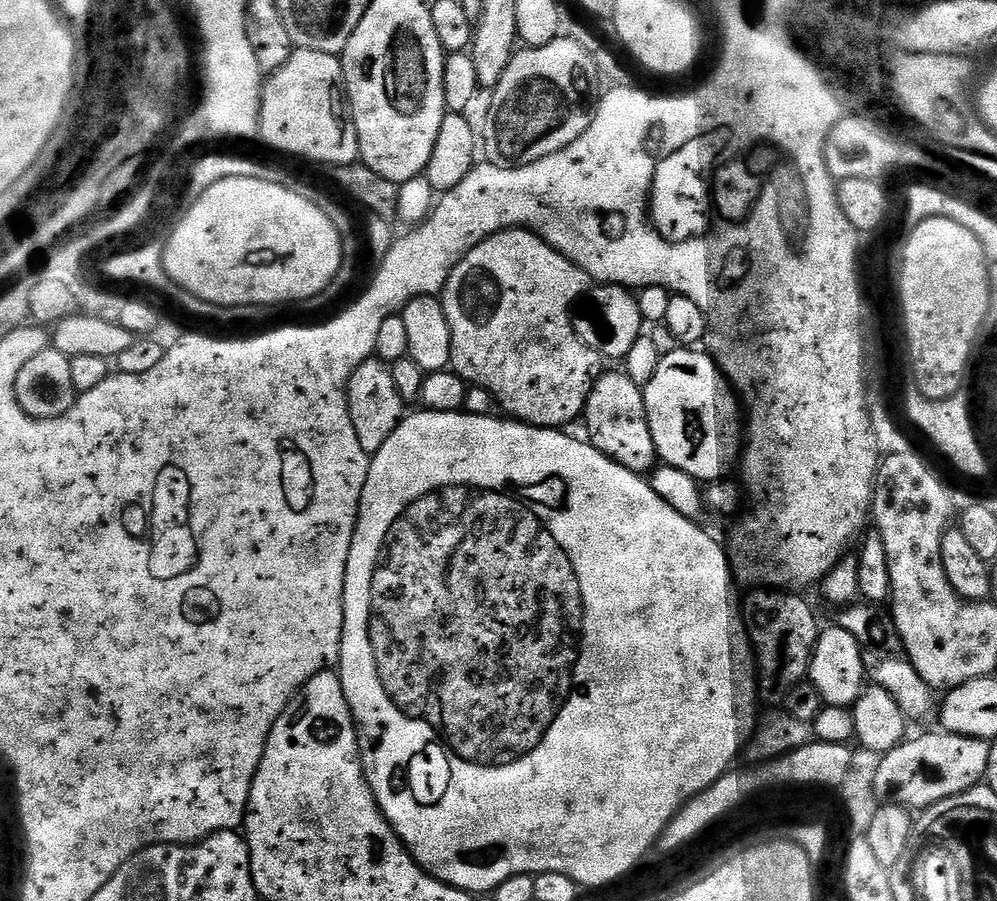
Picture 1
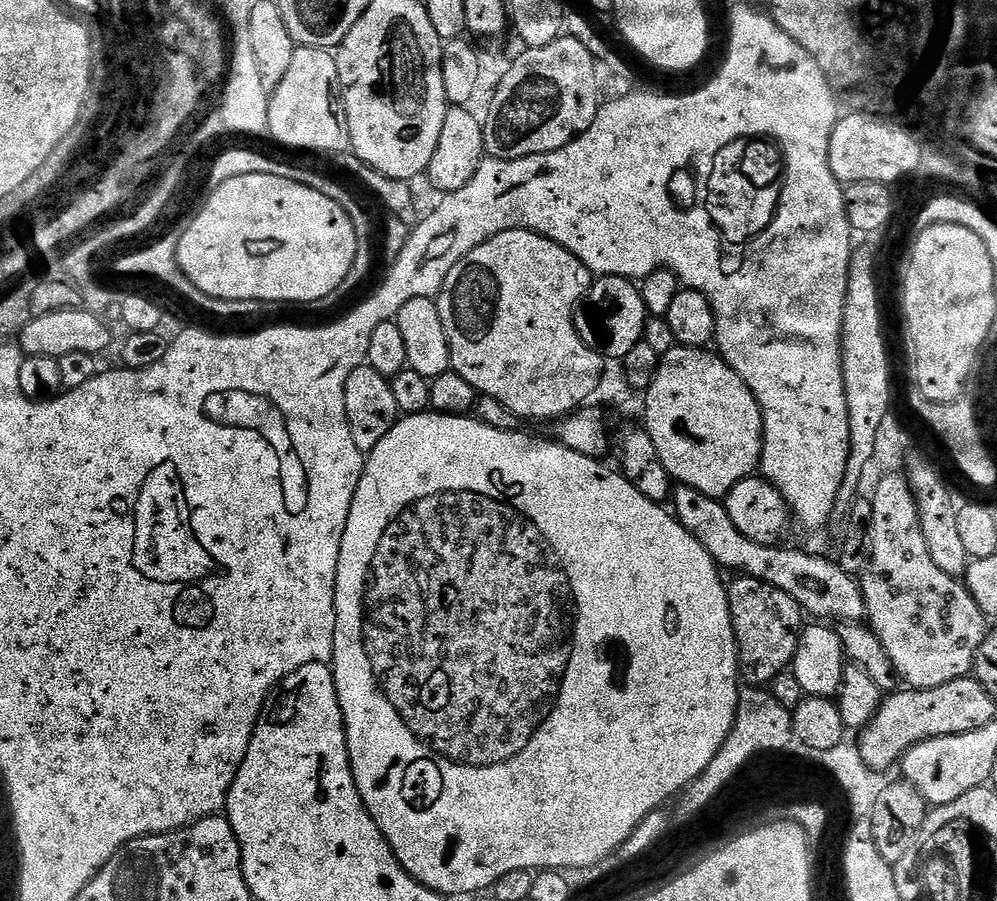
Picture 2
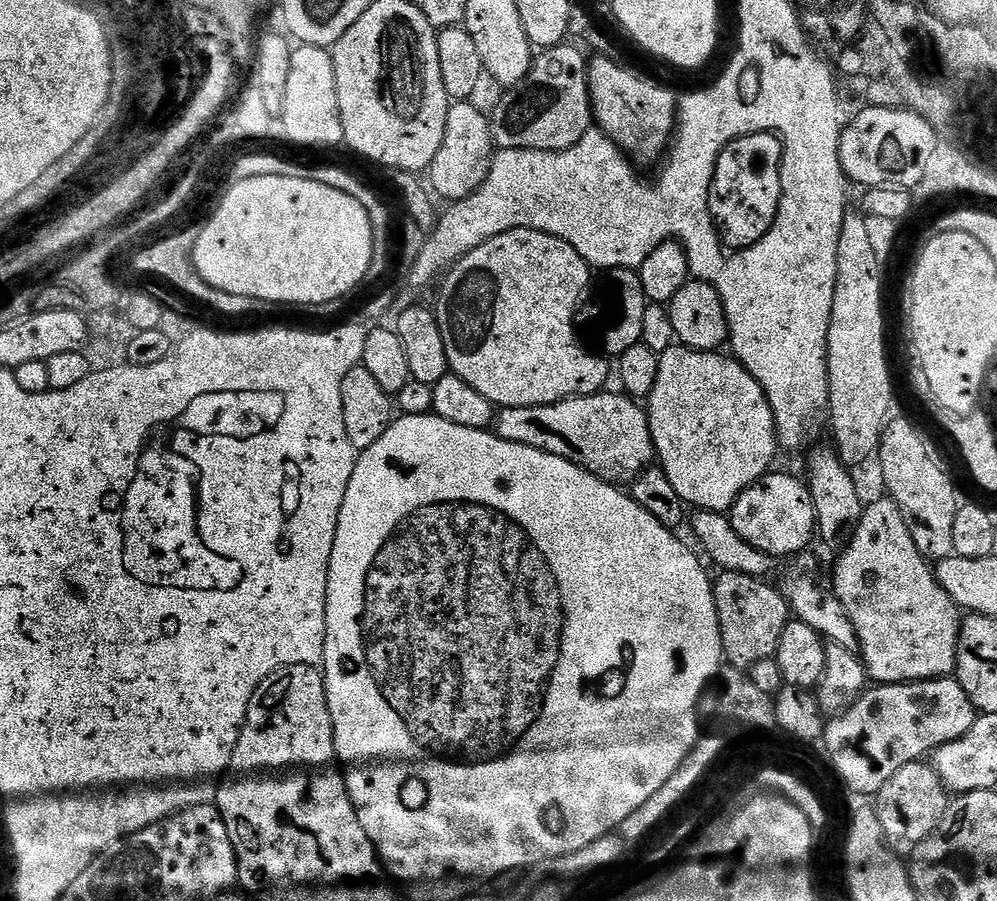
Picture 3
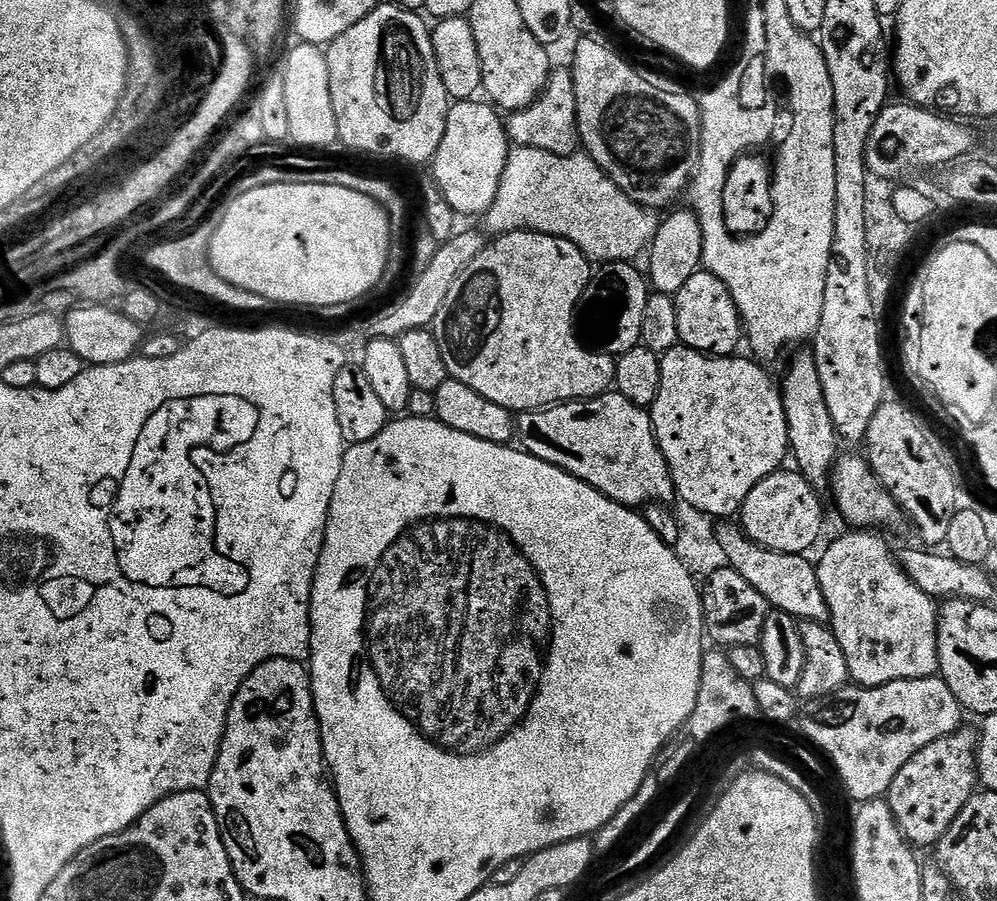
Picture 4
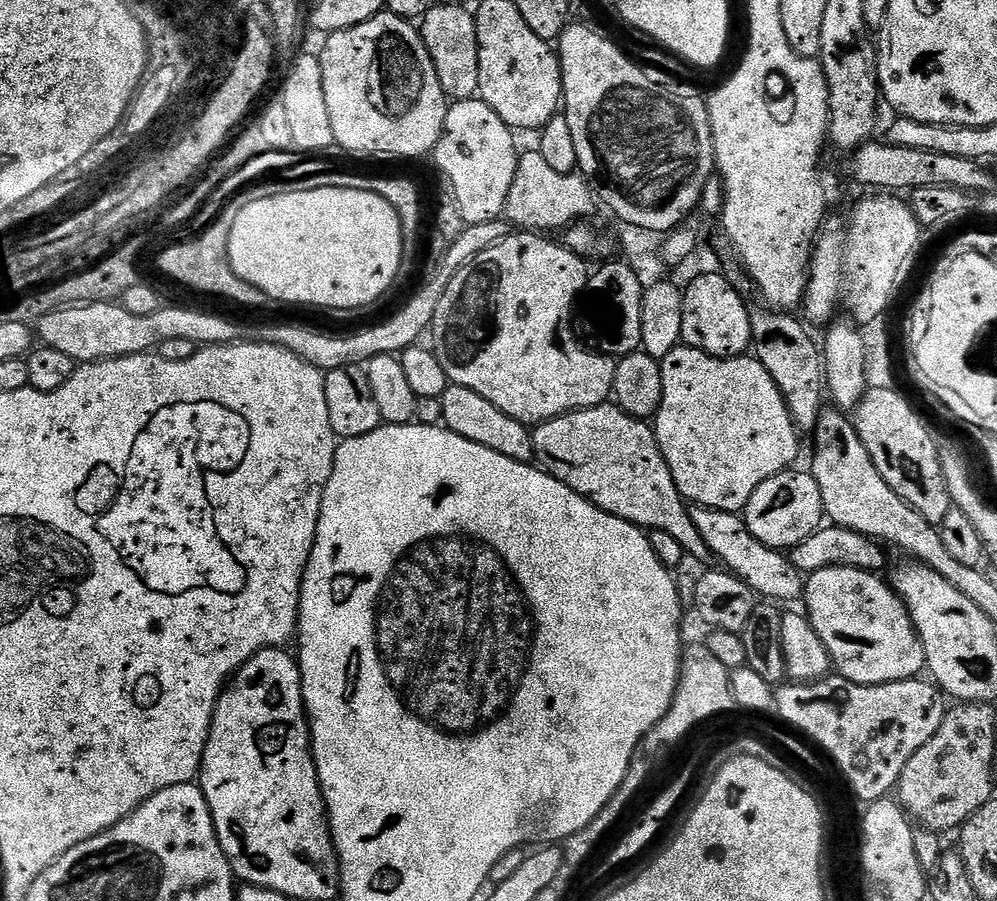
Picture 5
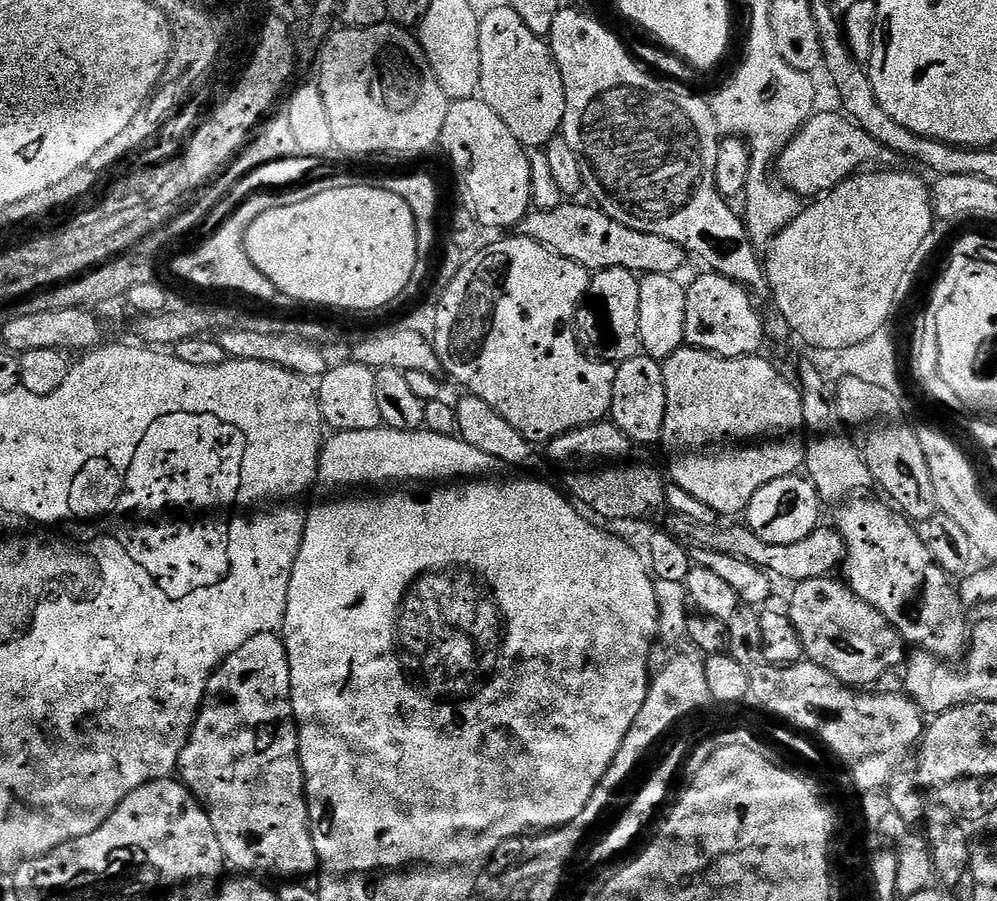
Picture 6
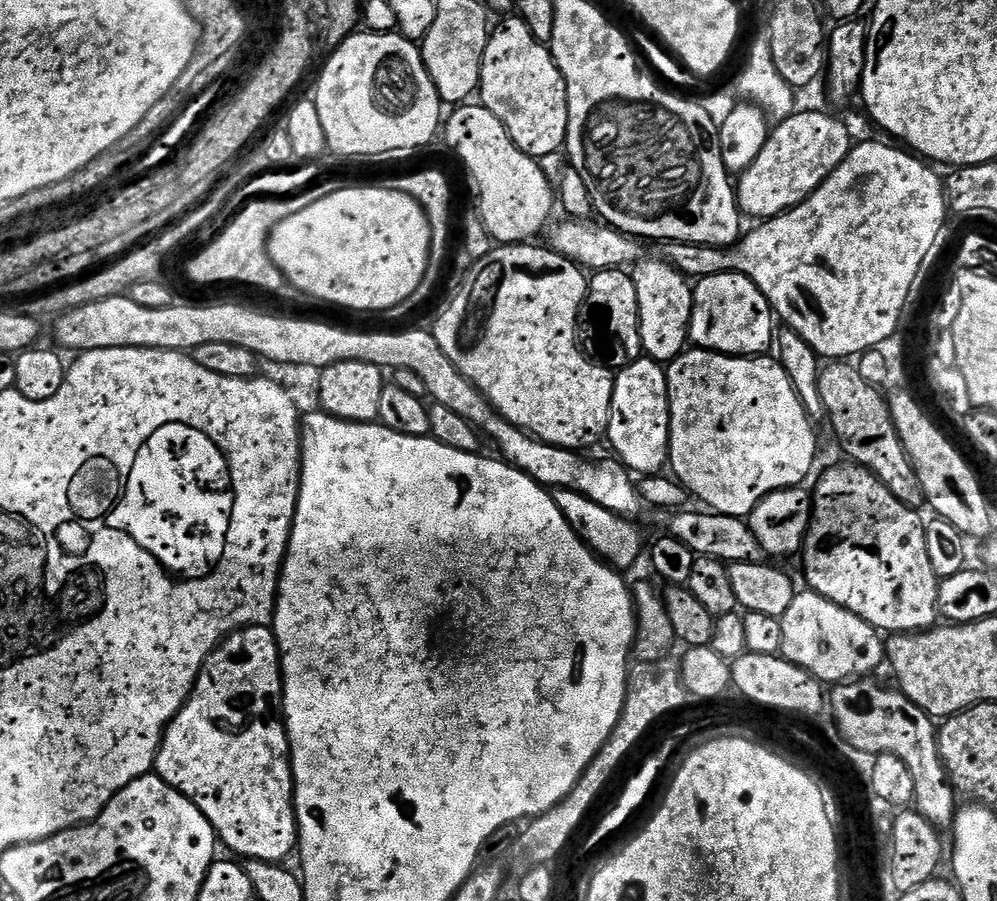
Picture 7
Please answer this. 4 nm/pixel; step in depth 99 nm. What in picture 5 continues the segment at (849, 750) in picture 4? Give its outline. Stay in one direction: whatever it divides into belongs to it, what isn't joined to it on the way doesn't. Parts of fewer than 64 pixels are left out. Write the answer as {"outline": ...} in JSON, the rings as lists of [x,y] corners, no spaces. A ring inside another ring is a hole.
{"outline":[[[829,674],[813,684],[785,682],[776,689],[780,694],[779,704],[784,716],[801,728],[807,728],[817,740],[823,740],[836,753],[837,760],[847,768],[853,784],[856,784],[860,801],[874,796],[883,800],[891,793],[888,792],[891,788],[893,791],[899,785],[906,762],[914,758],[914,754],[918,754],[918,750],[922,750],[930,738],[934,738],[946,711],[945,697],[939,687],[924,678],[895,680],[889,684],[855,684],[839,674]]]}

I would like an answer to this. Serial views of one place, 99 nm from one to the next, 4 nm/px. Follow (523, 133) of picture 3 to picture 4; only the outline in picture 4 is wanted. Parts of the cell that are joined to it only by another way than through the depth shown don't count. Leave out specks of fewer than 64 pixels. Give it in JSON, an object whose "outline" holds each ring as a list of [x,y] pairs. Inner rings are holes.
{"outline":[[[553,67],[540,97],[530,106],[507,117],[508,139],[522,148],[537,148],[550,154],[572,156],[581,147],[578,130],[578,102],[574,98],[574,78],[567,67]]]}

